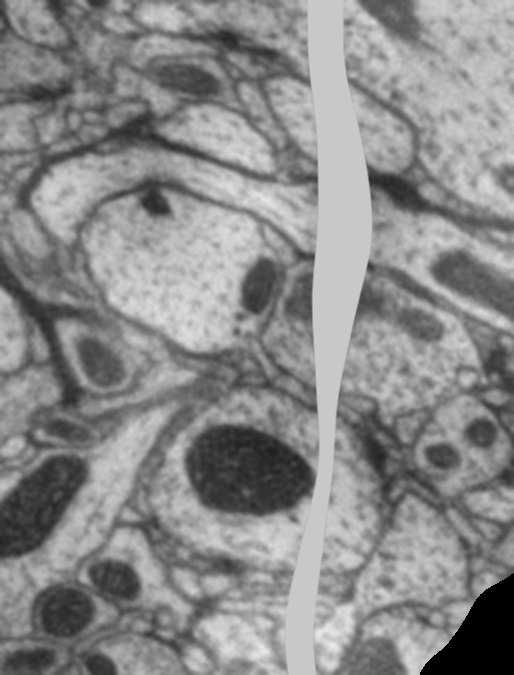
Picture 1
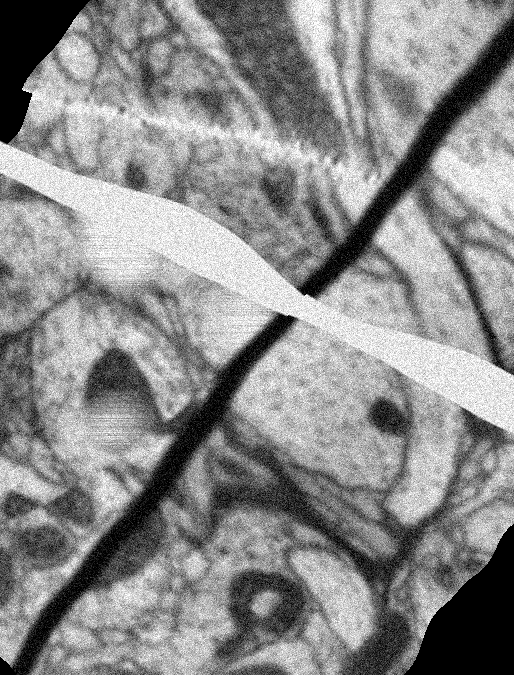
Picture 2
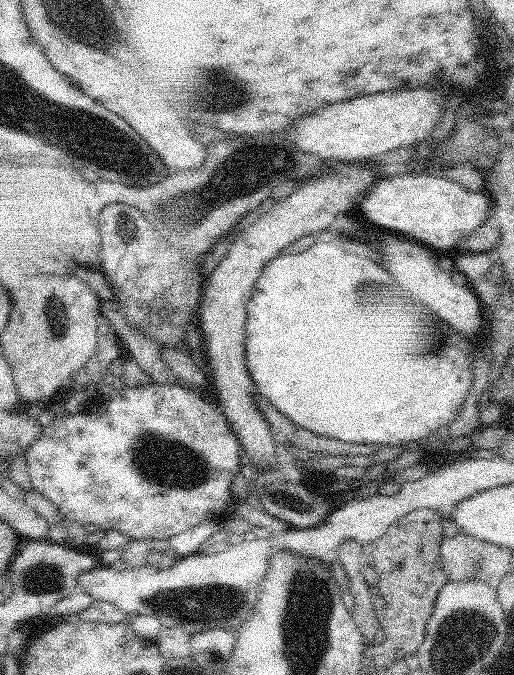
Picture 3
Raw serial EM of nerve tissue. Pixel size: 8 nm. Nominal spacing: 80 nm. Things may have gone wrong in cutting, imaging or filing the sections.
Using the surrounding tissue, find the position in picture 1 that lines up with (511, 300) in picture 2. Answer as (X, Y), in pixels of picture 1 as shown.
(217, 133)

